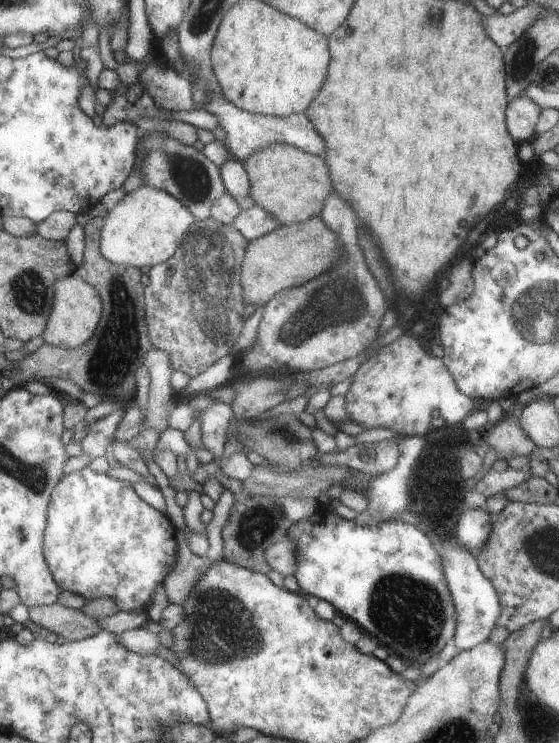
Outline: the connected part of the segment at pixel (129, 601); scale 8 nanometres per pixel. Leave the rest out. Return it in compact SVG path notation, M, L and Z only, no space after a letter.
M87 465L53 486L42 534L43 560L61 590L85 600L113 598L125 612L145 608L153 590L176 561L175 528L166 515L143 502L131 482L95 472Z

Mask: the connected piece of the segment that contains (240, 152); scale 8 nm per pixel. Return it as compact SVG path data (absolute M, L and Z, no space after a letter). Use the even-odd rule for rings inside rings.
M208 95L208 104L205 110L219 116L219 126L227 132L223 144L231 153L232 158L240 162L246 156L249 156L249 153L271 143L283 143L315 156L322 158L324 156L324 140L313 130L305 113L291 113L282 117L254 115L234 107L230 102L223 99L222 96L213 97L212 95Z

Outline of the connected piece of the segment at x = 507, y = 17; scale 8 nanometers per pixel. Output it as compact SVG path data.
M528 2L523 8L514 9L510 14L495 13L484 18L484 31L486 35L499 47L505 50L512 44L539 16L543 8L535 2Z

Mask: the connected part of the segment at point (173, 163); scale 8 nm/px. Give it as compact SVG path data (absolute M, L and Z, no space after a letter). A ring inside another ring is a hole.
M151 131L137 135L136 146L129 152L133 154L134 165L120 186L123 192L131 192L142 184L165 191L180 200L181 204L189 209L195 221L205 220L212 202L225 193L218 166L207 160L193 145L184 145L162 132ZM137 149L142 150L142 160L137 159Z

